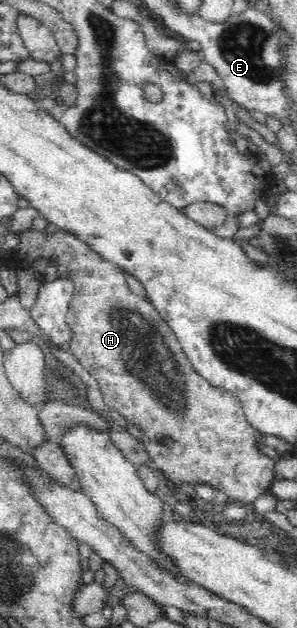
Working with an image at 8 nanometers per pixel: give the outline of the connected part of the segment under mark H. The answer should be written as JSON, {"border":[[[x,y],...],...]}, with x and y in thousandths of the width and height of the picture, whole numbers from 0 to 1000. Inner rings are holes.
{"border":[[[94,365],[94,368],[74,368],[67,373],[67,393],[61,393],[61,412],[64,416],[84,416],[98,422],[111,414],[131,409],[155,411],[165,416],[168,411],[192,411],[192,416],[168,416],[168,419],[189,419],[192,424],[215,424],[236,427],[236,444],[246,446],[249,465],[246,476],[232,486],[232,495],[226,497],[229,522],[242,527],[246,540],[239,541],[236,562],[249,564],[249,568],[263,573],[263,578],[276,580],[276,584],[313,597],[316,604],[330,607],[330,613],[350,631],[350,640],[364,650],[397,656],[418,662],[434,674],[444,674],[458,680],[471,680],[478,685],[478,705],[488,715],[502,721],[512,734],[512,747],[539,753],[552,766],[579,766],[579,769],[620,769],[646,768],[694,768],[694,771],[714,774],[721,779],[734,779],[747,785],[758,785],[781,799],[798,799],[811,804],[848,804],[852,798],[882,788],[892,782],[909,779],[912,769],[923,761],[933,761],[939,755],[929,752],[929,734],[902,734],[902,726],[886,723],[875,717],[875,688],[855,683],[825,664],[818,654],[818,643],[795,634],[795,629],[771,623],[754,623],[737,616],[714,616],[714,611],[687,604],[643,580],[643,575],[630,570],[630,565],[606,551],[586,527],[566,519],[539,498],[519,490],[519,486],[498,475],[468,473],[458,467],[438,463],[438,457],[421,444],[421,435],[407,427],[367,419],[364,414],[343,411],[333,403],[323,403],[306,392],[283,387],[269,379],[256,377],[229,366],[189,366],[175,373],[158,373],[121,365]]]}

